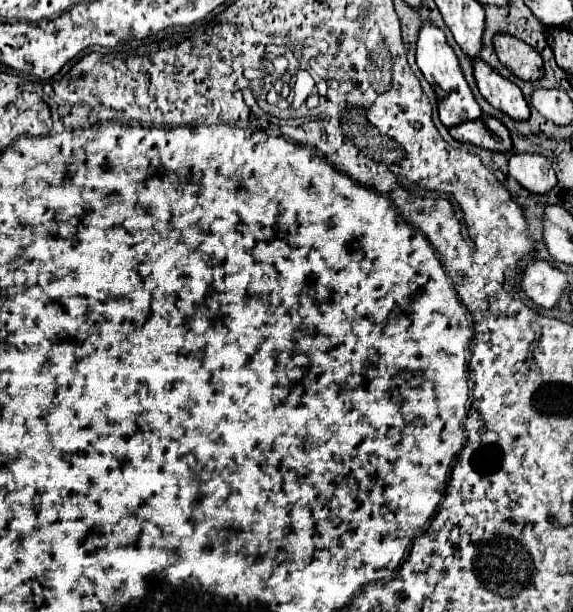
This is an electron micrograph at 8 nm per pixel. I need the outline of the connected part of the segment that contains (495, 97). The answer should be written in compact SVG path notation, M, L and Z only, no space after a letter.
M475 58L473 68L475 68L477 88L479 88L481 96L493 108L501 110L503 114L507 114L513 120L529 120L531 108L529 108L527 100L523 98L521 90L513 82L509 82L507 78L501 78L493 70L489 70L489 66L485 66L485 62L481 62L479 58Z

